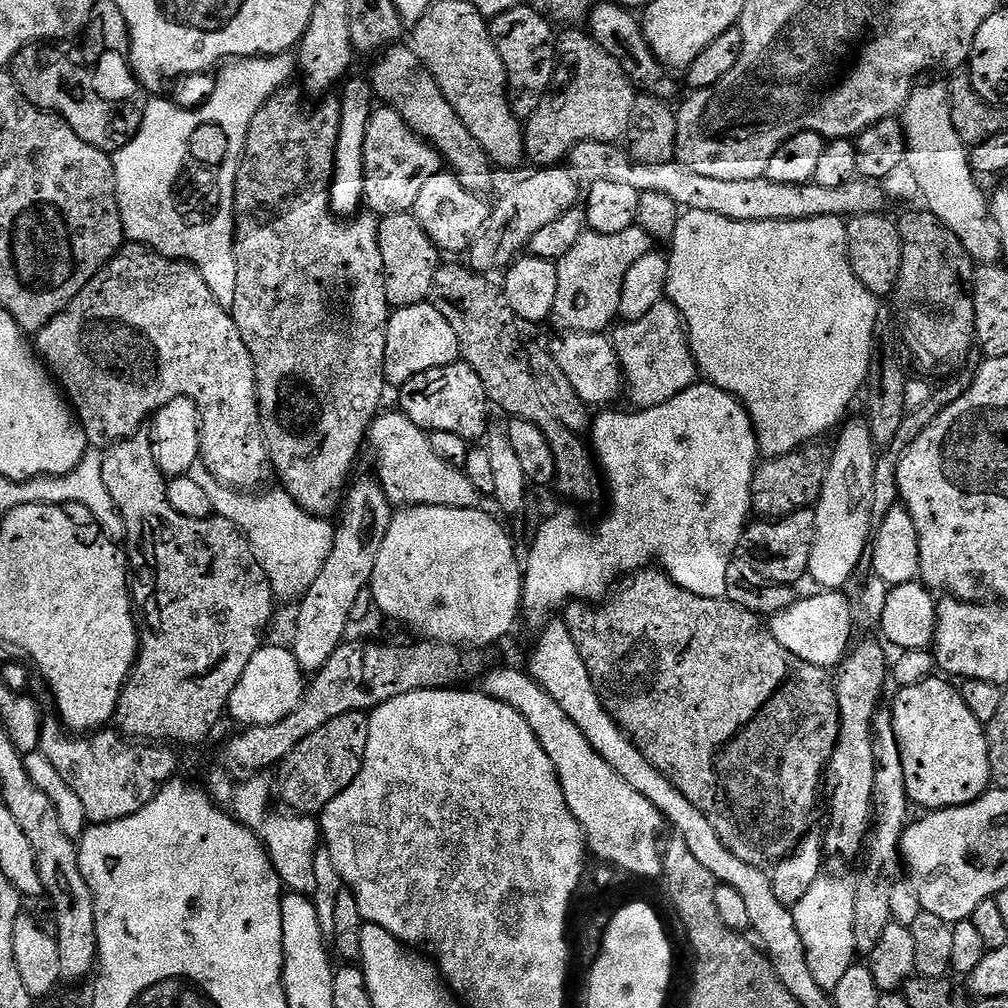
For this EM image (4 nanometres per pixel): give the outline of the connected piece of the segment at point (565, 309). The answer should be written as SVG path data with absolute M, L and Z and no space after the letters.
M639 226L622 230L619 234L598 234L585 230L570 252L556 264L558 294L554 297L551 323L556 323L561 328L559 331L564 334L603 333L611 329L612 319L615 321L620 315L622 282L626 282L626 273L629 272L630 266L634 266L634 262L638 262L638 258L653 251L653 248L652 236Z

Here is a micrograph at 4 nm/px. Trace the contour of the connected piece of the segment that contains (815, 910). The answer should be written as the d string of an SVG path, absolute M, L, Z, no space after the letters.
M821 875L794 906L794 911L798 934L802 934L802 946L806 946L810 972L822 987L829 990L836 988L846 970L850 970L850 966L858 960L854 936L853 881Z

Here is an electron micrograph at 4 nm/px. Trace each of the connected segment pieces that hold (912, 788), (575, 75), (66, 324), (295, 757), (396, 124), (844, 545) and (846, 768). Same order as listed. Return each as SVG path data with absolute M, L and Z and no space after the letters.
M927 678L918 681L916 684L912 684L908 687L901 687L900 693L896 696L896 701L890 705L890 711L892 714L892 725L894 726L894 732L898 738L898 746L900 747L900 753L902 754L902 768L906 774L906 790L908 791L909 801L913 805L921 804L924 810L935 810L937 808L949 808L955 804L968 804L971 800L977 800L978 797L983 796L985 792L989 791L990 785L993 783L994 777L992 774L992 767L990 766L990 754L988 753L988 734L985 725L976 715L972 712L970 707L964 700L963 691L959 687L956 688L947 679L934 680L935 678Z
M564 30L558 36L559 55L572 56L569 76L540 99L538 110L526 121L524 150L527 159L533 160L536 166L559 165L563 161L560 159L563 156L565 159L582 142L619 141L632 125L636 89L613 56L599 48L587 31L576 31L580 30Z
M129 243L120 249L119 256L114 257L43 330L35 333L34 347L56 383L66 393L66 399L84 428L89 445L104 446L109 442L132 436L141 429L143 424L140 423L144 419L147 421L159 405L168 404L174 398L185 396L196 404L200 412L200 460L209 468L212 475L221 483L237 490L259 489L261 487L259 484L270 476L268 448L264 445L264 433L260 430L260 407L256 401L256 367L252 355L250 350L246 350L246 342L242 342L242 334L238 334L238 326L231 311L222 307L214 298L214 294L210 294L202 274L193 264L188 264L185 260L170 260L145 245Z
M347 712L326 722L326 726L314 730L308 738L302 738L302 742L298 742L298 746L294 746L294 750L290 750L290 754L286 754L286 758L280 761L275 769L275 772L277 771L276 778L274 777L275 799L279 802L281 800L284 804L280 804L294 813L319 814L323 812L324 807L335 796L342 794L342 790L346 790L346 786L350 786L350 782L358 778L364 765L367 741L368 716L363 712Z
M380 106L373 111L370 126L366 126L364 143L364 191L367 203L372 203L371 211L377 217L411 212L422 186L441 170L439 152L410 130L408 123L395 110Z
M867 419L851 420L839 429L841 432L836 440L836 448L831 449L830 470L820 491L820 499L814 505L816 531L812 538L808 576L816 579L824 590L845 587L843 584L855 574L860 559L863 556L865 559L874 532L872 503L878 449L872 441L872 428Z
M857 639L834 672L840 711L840 733L830 761L830 780L832 776L833 784L832 813L828 816L828 830L822 836L823 851L827 855L842 852L846 856L854 856L859 851L861 853L870 830L876 794L872 723L876 713L881 711L880 699L884 696L884 687L890 683L890 656L888 658L884 653L885 645L877 640Z

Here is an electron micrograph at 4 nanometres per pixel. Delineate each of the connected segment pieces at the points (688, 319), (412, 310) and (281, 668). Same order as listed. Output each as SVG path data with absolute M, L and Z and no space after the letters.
M694 210L693 212L685 211L683 215L681 215L678 226L674 230L670 247L672 247L672 252L670 251L670 255L668 256L668 290L666 296L667 299L672 301L673 306L679 310L680 317L684 319L684 323L688 329L688 344L692 347L693 354L696 355L696 366L699 375L703 377L707 383L718 386L722 390L726 390L744 405L744 409L748 411L748 416L752 419L752 425L756 428L756 439L758 441L759 451L768 458L773 456L785 456L809 442L816 442L824 438L820 436L826 435L832 427L835 429L837 425L849 415L849 413L847 414L848 407L855 402L856 395L858 395L859 392L861 395L862 389L867 385L868 367L870 366L870 358L872 357L874 326L876 325L878 314L882 310L881 305L876 305L879 304L878 297L870 290L866 290L866 286L862 286L862 282L858 282L858 278L850 266L847 223L839 216L823 216L822 218L810 218L809 220L779 220L778 222L738 222L730 218L722 218L722 214L706 214L706 210Z
M425 302L395 309L389 315L386 330L386 354L384 355L384 379L393 389L399 390L414 374L426 374L426 370L434 370L438 366L450 366L461 359L458 334L454 334L454 326L446 322L446 318L437 310L435 303Z
M261 646L250 658L250 666L246 666L246 674L234 686L228 699L227 715L233 716L240 726L257 724L276 724L286 714L290 714L304 696L306 676L294 654L287 648L268 648Z

